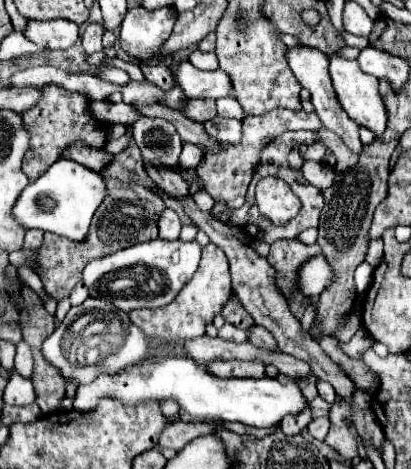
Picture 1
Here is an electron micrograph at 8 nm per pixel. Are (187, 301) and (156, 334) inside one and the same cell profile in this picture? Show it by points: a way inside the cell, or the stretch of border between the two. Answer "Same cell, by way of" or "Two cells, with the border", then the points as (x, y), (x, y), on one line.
Same cell, by way of (171, 316)

